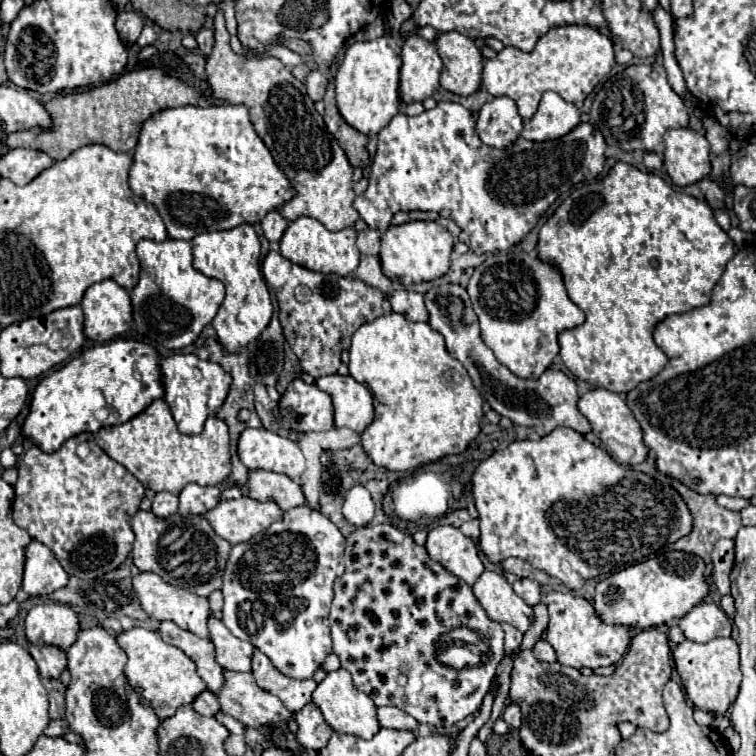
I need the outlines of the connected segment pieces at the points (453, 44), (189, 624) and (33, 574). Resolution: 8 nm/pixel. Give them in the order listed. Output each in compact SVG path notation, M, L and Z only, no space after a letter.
M458 31L438 33L434 41L440 59L444 61L444 71L440 75L440 85L456 95L472 95L480 87L484 57L476 49L474 41Z
M136 573L132 577L132 589L134 589L134 595L138 597L138 603L142 605L142 609L158 619L158 621L174 621L178 627L182 629L188 629L192 633L196 633L198 637L204 637L204 639L210 639L210 633L208 633L208 617L210 617L210 607L208 607L208 599L204 597L198 597L186 589L180 589L180 587L172 587L170 583L164 583L162 577L158 577L156 573Z
M32 539L24 549L24 581L22 589L28 595L48 595L66 587L68 573L62 569L52 551L40 541Z

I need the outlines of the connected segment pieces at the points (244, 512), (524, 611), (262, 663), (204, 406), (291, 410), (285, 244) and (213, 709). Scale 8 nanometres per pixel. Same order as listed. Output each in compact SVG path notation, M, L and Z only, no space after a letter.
M250 497L220 501L204 517L212 529L232 545L250 541L250 537L266 531L274 521L282 521L284 511L274 503L260 503Z
M484 571L472 585L472 593L492 621L510 623L522 633L530 629L534 619L532 607L514 593L510 583L502 575Z
M254 651L254 655L252 655L252 675L254 675L258 687L276 695L290 713L296 713L304 705L308 705L312 701L312 693L316 689L316 683L312 679L298 681L298 679L290 679L290 677L282 675L270 663L270 659L260 651Z
M194 353L164 357L160 361L160 373L162 373L164 401L172 409L178 431L198 435L204 427L204 421L222 407L222 401L226 399L226 393L230 389L230 375L218 363L204 361Z
M302 373L300 379L294 379L282 393L278 401L280 427L298 433L320 433L334 427L330 395L308 383L314 383L314 377Z
M298 217L288 225L280 241L280 253L296 265L302 265L318 273L336 273L338 277L348 277L358 267L358 247L356 229L346 227L342 231L328 231L320 221L312 217Z
M202 691L202 693L192 701L192 707L194 707L200 715L208 715L208 717L214 717L214 715L220 711L220 703L218 703L216 695L210 693L210 691Z

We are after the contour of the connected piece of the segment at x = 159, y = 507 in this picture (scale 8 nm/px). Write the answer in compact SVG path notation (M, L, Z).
M156 493L152 501L152 513L156 517L170 517L178 511L178 497L172 493Z

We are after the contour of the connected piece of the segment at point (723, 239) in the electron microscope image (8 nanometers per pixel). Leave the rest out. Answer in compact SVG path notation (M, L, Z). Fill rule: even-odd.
M618 161L610 171L608 175L592 181L592 183L584 183L584 185L578 185L562 203L560 207L554 211L554 215L542 225L540 229L540 235L538 235L538 259L540 261L546 261L550 265L554 265L560 275L562 275L562 281L566 285L566 291L568 295L572 297L572 301L586 313L586 321L574 329L566 329L558 335L558 343L560 343L560 357L564 361L564 365L570 369L570 373L586 383L590 383L592 387L604 387L608 391L614 391L614 393L628 393L630 389L634 389L638 383L642 381L648 381L652 379L656 373L660 373L664 369L664 365L668 363L668 357L660 351L660 347L654 343L652 339L652 331L654 331L654 325L658 321L662 321L664 317L668 315L674 315L674 313L686 313L694 307L702 307L702 305L708 305L710 303L710 295L712 295L712 289L714 285L718 283L718 279L722 277L724 269L726 269L726 263L734 257L734 241L728 237L726 231L720 229L720 225L716 223L714 219L714 213L710 209L710 205L704 201L704 199L696 199L692 195L686 195L686 193L678 193L674 191L670 185L666 185L658 175L650 173L650 171L640 171L624 161Z

